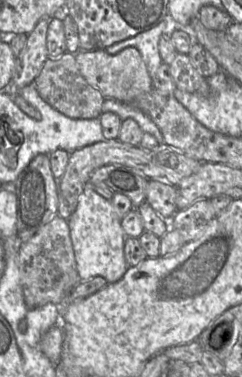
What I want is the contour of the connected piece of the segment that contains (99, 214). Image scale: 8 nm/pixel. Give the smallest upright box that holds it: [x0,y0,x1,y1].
[68,183,130,284]

